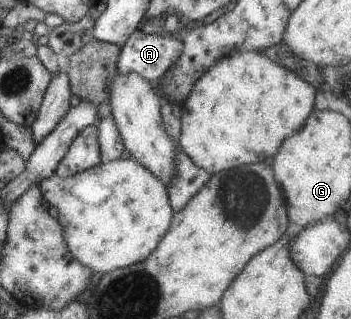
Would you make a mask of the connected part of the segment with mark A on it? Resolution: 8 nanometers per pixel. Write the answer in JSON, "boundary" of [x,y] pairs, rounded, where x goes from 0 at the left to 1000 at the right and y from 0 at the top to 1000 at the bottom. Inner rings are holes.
{"boundary":[[[390,91],[348,135],[330,213],[336,232],[390,229],[439,260],[481,204],[510,185],[516,166],[519,129],[499,110],[476,97],[413,107]]]}

